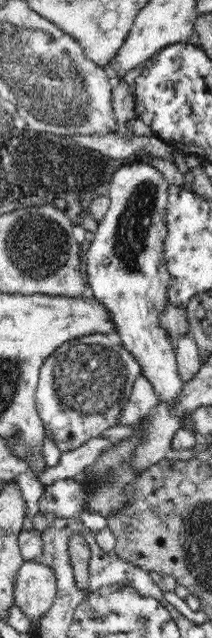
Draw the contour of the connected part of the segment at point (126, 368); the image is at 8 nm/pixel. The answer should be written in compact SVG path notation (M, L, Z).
M116 333L83 335L64 342L53 351L39 371L35 406L48 436L61 452L79 448L89 439L99 437L108 428L117 426L124 404L130 398L136 378L141 375L141 364L121 344Z

